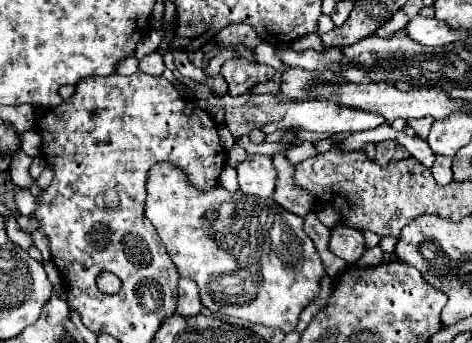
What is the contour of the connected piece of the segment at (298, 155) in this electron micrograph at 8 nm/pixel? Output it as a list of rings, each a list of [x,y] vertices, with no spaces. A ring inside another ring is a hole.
[[[305,141],[303,145],[297,145],[297,147],[293,147],[293,149],[287,151],[287,161],[293,163],[293,165],[297,165],[297,163],[301,163],[305,157],[313,157],[313,155],[317,155],[317,151],[313,149],[313,143]]]

